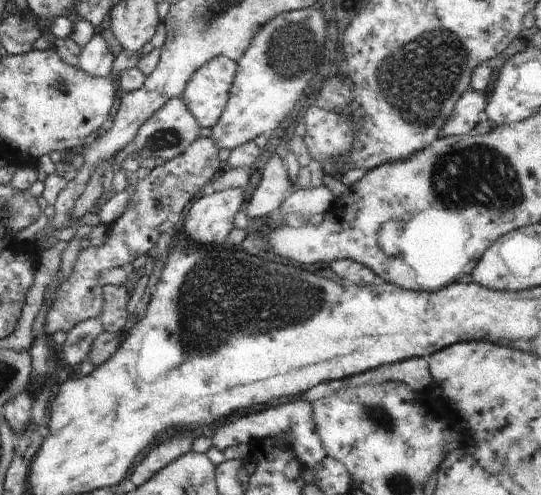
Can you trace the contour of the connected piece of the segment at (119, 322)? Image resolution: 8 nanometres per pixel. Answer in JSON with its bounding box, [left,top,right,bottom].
[99,283,131,335]

